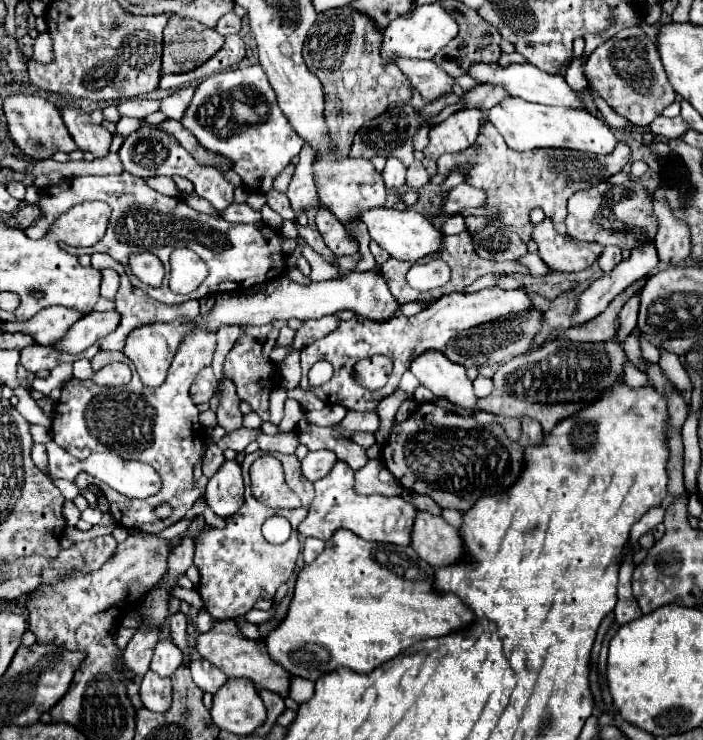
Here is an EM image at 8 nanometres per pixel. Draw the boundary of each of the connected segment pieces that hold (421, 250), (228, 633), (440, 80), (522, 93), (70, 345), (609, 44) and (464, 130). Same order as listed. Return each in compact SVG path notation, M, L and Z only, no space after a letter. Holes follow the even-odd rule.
M375 207L375 209L367 209L367 211L359 213L359 217L367 225L367 229L371 233L371 239L377 241L395 259L415 263L415 261L419 261L419 257L425 257L429 253L437 253L439 251L441 233L437 229L433 229L431 221L425 219L421 213L387 209L387 207ZM427 237L431 237L431 239L427 239Z
M217 621L209 633L201 633L197 637L195 651L203 659L207 659L215 667L219 667L227 677L245 677L245 679L251 679L257 689L269 689L269 691L275 691L275 693L287 697L289 673L283 667L279 667L279 663L275 663L267 657L265 645L259 645L257 641L247 639L239 631L235 621Z
M399 59L395 61L399 69L409 77L411 85L419 89L425 101L437 99L441 93L451 91L453 87L453 77L443 73L439 65L433 61L419 61L419 59Z
M473 63L467 71L469 77L473 77L475 81L479 81L481 85L499 85L503 87L509 95L515 97L523 97L525 101L531 103L541 103L541 105L563 105L563 107L585 107L581 103L581 97L577 97L571 87L565 83L563 75L551 75L551 73L543 73L541 69L535 69L535 65L531 63L509 63L509 65L499 65L499 63Z
M91 311L91 313L83 315L77 323L73 323L71 329L61 339L51 343L49 347L59 353L77 355L77 353L85 351L87 347L95 345L99 339L107 337L111 331L115 331L117 325L119 325L119 313Z
M629 27L599 45L587 59L585 75L591 87L609 103L609 107L637 127L647 127L675 101L675 91L665 77L655 41L639 27Z
M477 109L457 111L449 115L445 121L433 125L429 129L429 145L425 147L425 157L437 161L445 153L465 151L471 143L475 143L481 127L481 113Z

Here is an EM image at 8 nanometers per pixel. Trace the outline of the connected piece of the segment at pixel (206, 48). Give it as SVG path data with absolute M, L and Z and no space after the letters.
M169 19L163 31L161 73L189 73L209 61L225 43L215 29L183 19Z

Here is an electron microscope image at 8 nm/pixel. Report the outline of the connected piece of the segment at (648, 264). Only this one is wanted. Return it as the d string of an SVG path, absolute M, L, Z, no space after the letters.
M645 243L641 247L635 247L629 259L623 259L621 263L617 263L609 273L593 281L581 293L577 311L573 315L573 325L585 323L597 317L601 311L605 311L605 307L611 303L615 295L625 291L637 279L651 275L657 265L659 265L659 255L655 249L655 243Z

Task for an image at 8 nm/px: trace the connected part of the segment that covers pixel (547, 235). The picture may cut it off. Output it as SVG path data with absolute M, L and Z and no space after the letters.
M545 219L539 225L535 225L531 239L537 243L539 257L545 261L547 267L555 271L583 271L603 251L603 245L599 243L573 241L571 237L555 233L551 219Z

